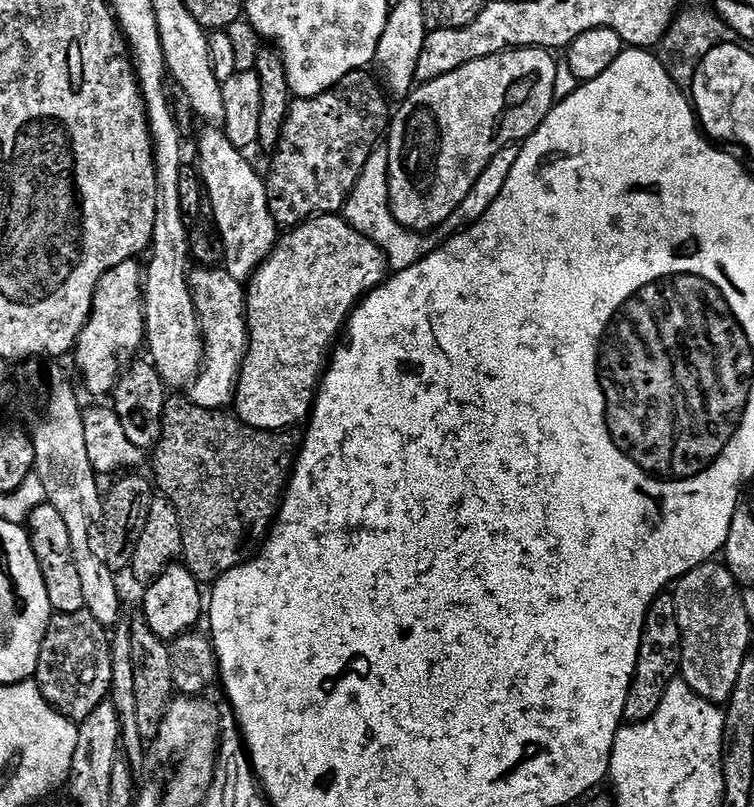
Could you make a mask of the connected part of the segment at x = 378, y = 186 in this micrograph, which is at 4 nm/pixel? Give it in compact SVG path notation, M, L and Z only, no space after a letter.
M374 150L369 156L360 176L356 179L356 185L348 200L343 206L342 215L349 226L358 230L374 246L379 248L384 256L387 267L392 270L408 268L419 260L422 255L420 249L421 233L413 232L410 228L402 227L394 218L388 206L388 154L384 150Z

